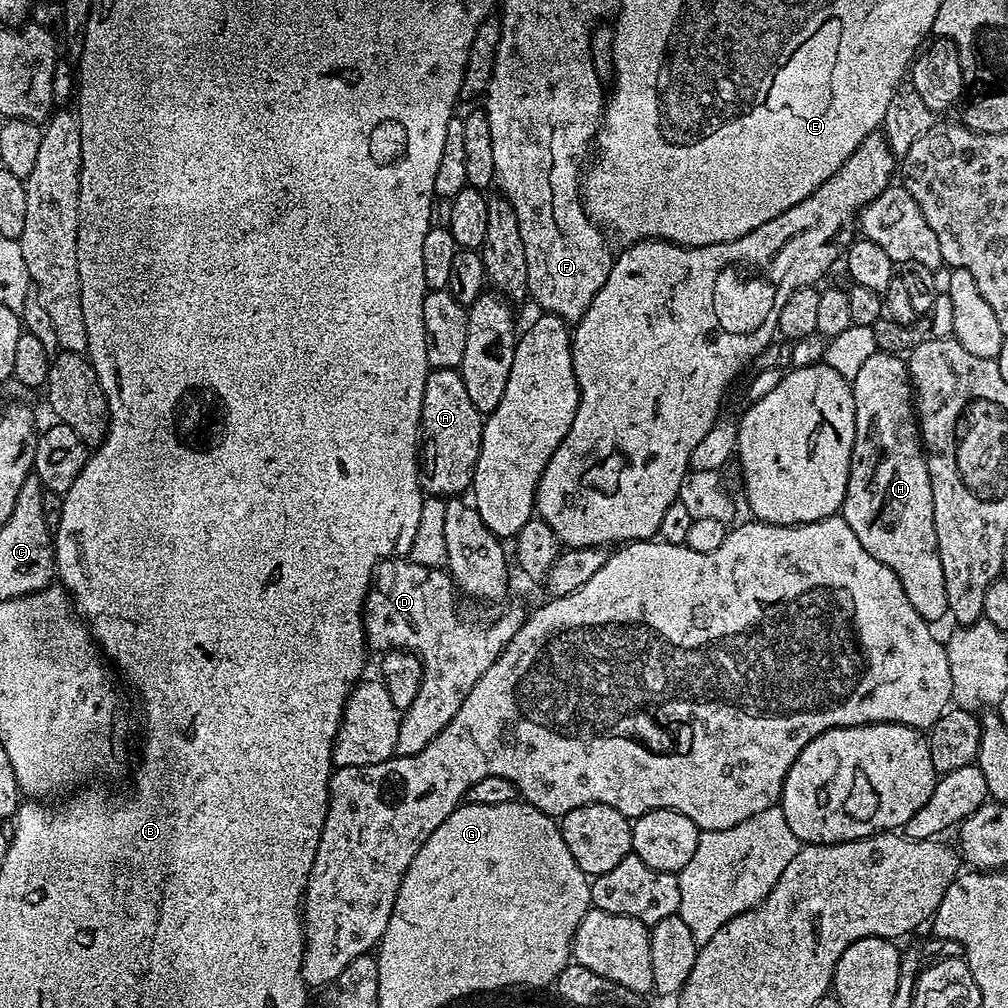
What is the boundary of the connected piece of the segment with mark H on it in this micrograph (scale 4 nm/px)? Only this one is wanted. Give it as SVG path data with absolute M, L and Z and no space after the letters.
M878 350L874 354L870 354L870 358L866 358L865 364L858 370L858 378L854 378L850 383L852 397L854 398L856 433L854 434L852 461L850 462L846 494L844 495L842 518L850 526L850 530L854 530L854 538L858 538L858 542L862 542L862 550L866 550L866 554L878 558L878 562L882 562L886 566L890 566L890 570L894 570L898 582L902 582L902 586L906 590L906 598L910 598L910 606L914 606L914 610L918 610L918 614L922 614L924 620L937 622L936 620L945 619L948 616L948 599L946 598L946 586L944 585L944 575L942 574L942 558L938 558L938 534L934 530L934 494L930 486L928 458L924 451L920 434L918 413L912 391L912 379L908 377L907 363L895 352L881 352Z

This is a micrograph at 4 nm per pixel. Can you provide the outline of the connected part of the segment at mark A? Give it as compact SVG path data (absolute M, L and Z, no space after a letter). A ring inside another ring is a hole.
M433 368L426 378L420 419L420 486L428 496L456 498L467 493L476 473L485 417L470 402L454 368Z

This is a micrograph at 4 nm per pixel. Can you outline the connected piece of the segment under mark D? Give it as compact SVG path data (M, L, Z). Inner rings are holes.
M389 558L380 561L376 569L372 571L372 587L369 588L368 597L364 600L364 635L367 643L371 647L373 644L374 647L380 648L379 650L407 650L413 654L418 654L420 661L424 664L422 666L422 686L418 686L418 698L414 698L414 702L410 702L410 706L403 709L400 717L400 729L398 730L395 755L409 756L410 754L418 754L418 750L424 750L438 734L442 734L442 730L450 722L450 718L454 718L454 714L458 714L458 706L462 706L462 702L466 702L466 694L470 694L470 690L474 690L474 682L478 682L478 678L482 678L482 674L486 674L486 670L490 670L490 666L494 666L494 662L500 656L500 651L512 641L514 634L518 634L518 630L524 624L525 609L520 609L516 604L502 609L493 620L483 620L480 616L464 616L463 610L460 609L459 599L461 600L461 597L458 595L456 584L444 568L422 566L418 562L411 560L411 558Z

